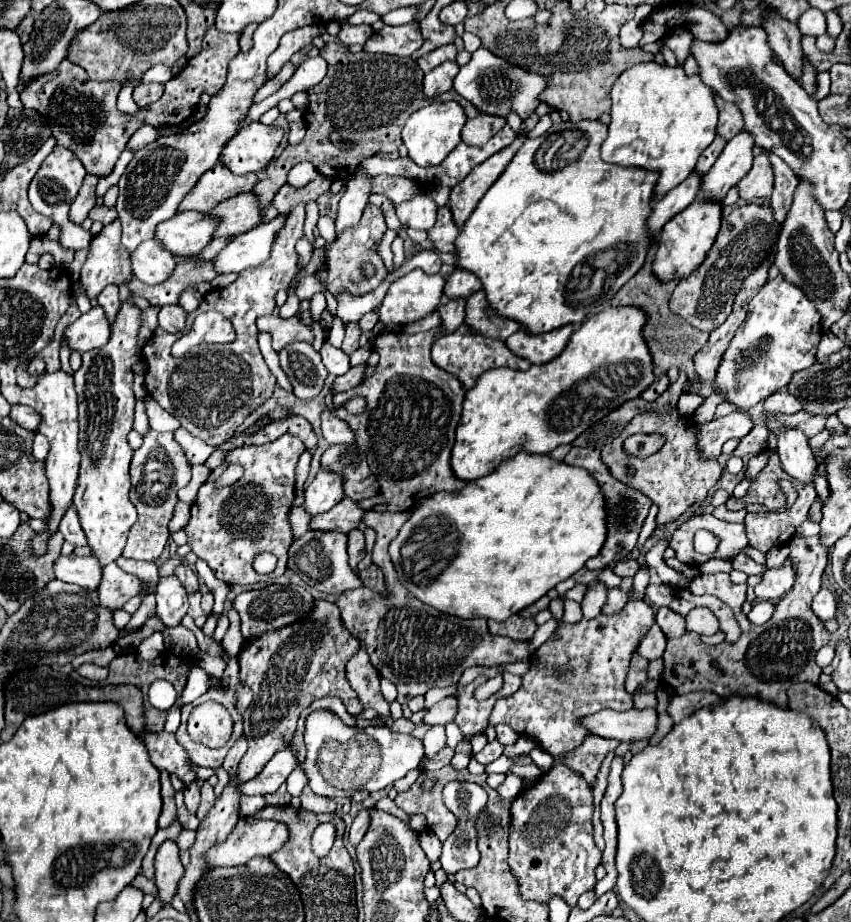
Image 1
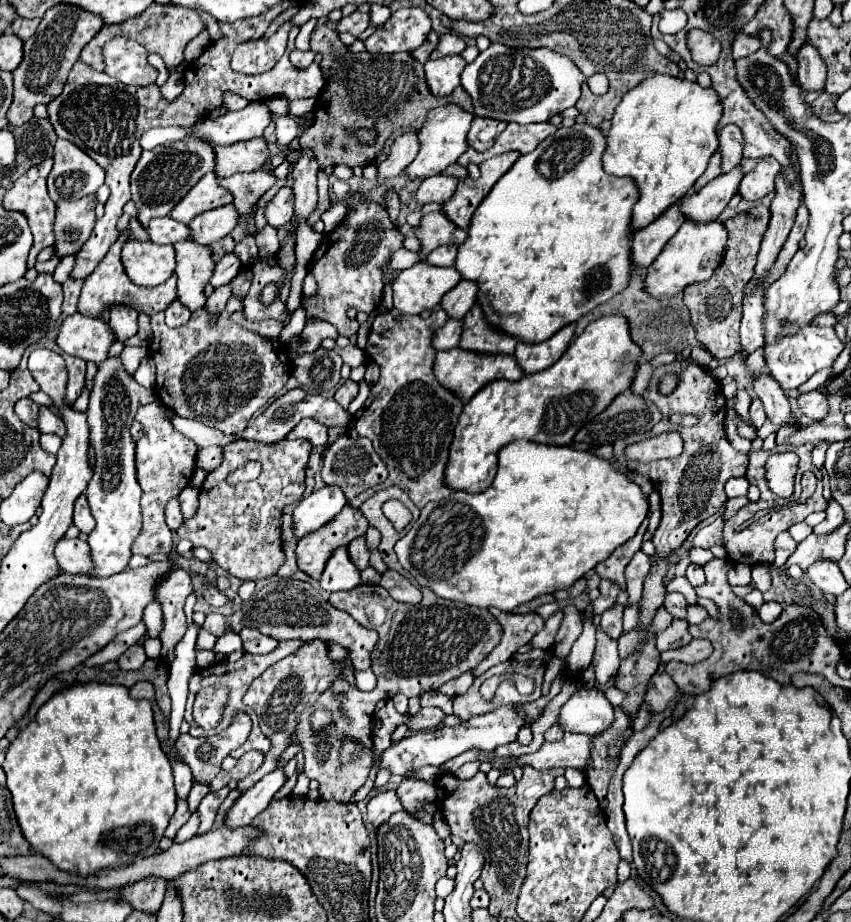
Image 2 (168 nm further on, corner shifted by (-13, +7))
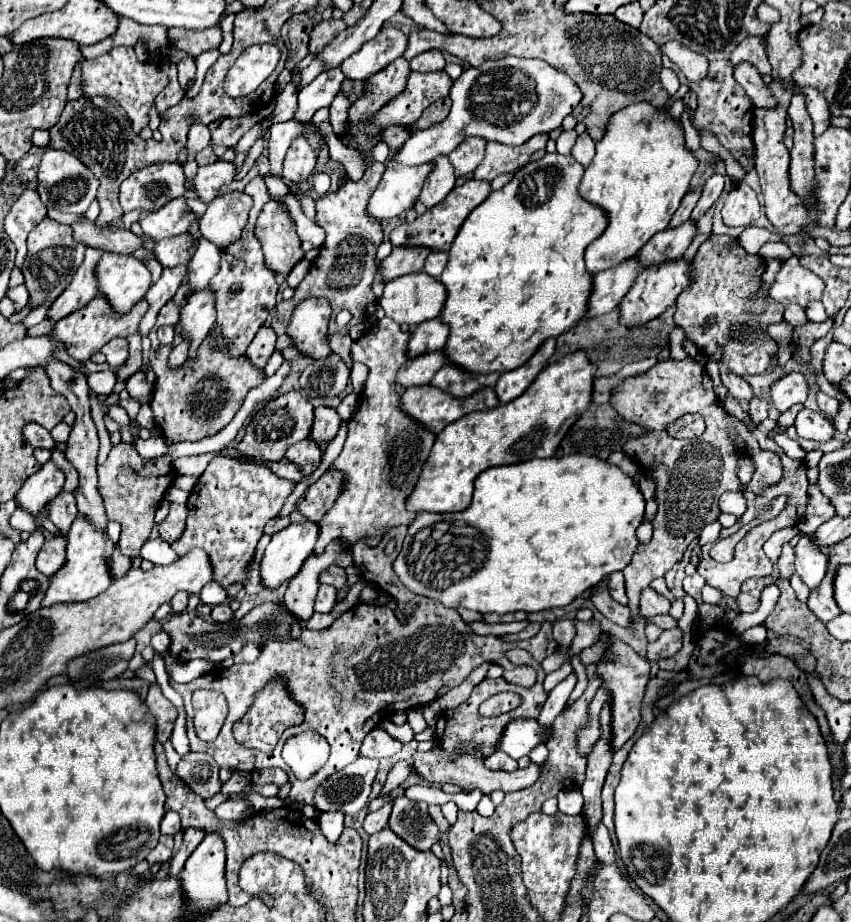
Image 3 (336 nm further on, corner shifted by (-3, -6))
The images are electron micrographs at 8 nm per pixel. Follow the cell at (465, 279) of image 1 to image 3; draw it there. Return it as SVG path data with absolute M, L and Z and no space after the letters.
M439 319L417 325L415 331L411 331L407 343L407 359L439 351L441 345L445 345L445 337L449 337L449 329L445 329L445 325L441 325Z

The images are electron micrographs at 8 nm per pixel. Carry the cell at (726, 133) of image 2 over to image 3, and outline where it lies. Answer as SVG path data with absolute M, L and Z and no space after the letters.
M715 173L711 179L707 179L707 183L705 183L705 187L703 187L703 193L701 193L701 199L697 201L697 205L695 205L695 209L693 209L693 213L691 213L691 219L697 223L705 213L707 213L707 209L719 199L719 195L721 195L721 191L723 191L723 183L725 183L725 179L719 175L719 173Z

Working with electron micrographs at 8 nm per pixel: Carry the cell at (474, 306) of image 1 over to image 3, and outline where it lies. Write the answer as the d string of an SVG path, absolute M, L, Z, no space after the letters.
M445 363L443 369L439 369L431 381L433 387L449 393L451 397L469 397L485 387L495 387L499 375L497 373L489 373L485 377L469 377L469 373L461 373L455 365Z

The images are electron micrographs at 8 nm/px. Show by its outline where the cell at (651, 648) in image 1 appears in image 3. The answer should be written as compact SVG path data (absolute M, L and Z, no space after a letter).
M679 627L663 631L657 641L647 645L647 659L649 661L659 661L659 659L671 657L681 649L681 643L683 643L683 633L681 633Z

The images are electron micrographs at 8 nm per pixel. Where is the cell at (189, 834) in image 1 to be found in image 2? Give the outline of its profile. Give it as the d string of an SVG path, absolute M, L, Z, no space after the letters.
M177 800L177 810L175 810L175 814L173 814L173 818L171 818L171 822L165 830L165 836L173 840L175 834L179 832L179 828L189 820L189 816L191 816L191 812L189 812L189 806L187 806L187 800Z

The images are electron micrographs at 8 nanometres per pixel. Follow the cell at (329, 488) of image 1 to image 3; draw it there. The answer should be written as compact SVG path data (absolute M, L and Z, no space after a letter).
M311 521L291 523L287 529L275 533L261 559L261 585L273 591L293 579L313 551L315 543L317 525Z

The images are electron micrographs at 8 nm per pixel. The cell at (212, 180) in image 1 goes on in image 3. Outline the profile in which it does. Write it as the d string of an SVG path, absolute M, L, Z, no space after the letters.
M183 197L173 199L173 201L165 203L161 209L141 215L139 225L141 225L143 233L147 237L151 237L153 241L181 235L189 229L189 225L195 219L195 213L187 213L185 209L187 209L187 205L185 205Z

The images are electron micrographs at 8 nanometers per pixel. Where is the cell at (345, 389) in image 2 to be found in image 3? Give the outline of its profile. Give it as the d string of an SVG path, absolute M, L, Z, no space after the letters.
M317 407L309 439L315 441L315 443L331 441L337 435L339 425L341 425L341 419L339 419L335 409L331 409L331 407Z

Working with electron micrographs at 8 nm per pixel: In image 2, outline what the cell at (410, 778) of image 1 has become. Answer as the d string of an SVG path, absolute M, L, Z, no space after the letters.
M407 778L399 784L397 788L397 796L403 802L403 808L413 814L415 810L421 808L423 802L435 802L435 784L427 782L427 780L419 780L419 778Z

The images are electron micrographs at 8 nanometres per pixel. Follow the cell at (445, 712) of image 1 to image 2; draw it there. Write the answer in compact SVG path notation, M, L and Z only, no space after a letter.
M421 708L415 716L411 716L411 720L407 722L411 732L419 732L419 730L433 730L437 726L443 724L445 720L445 712L441 708Z

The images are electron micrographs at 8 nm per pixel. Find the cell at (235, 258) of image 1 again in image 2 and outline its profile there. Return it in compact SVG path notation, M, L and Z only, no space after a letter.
M229 252L229 254L225 254L219 262L217 262L217 266L215 266L215 272L213 272L213 278L211 278L211 286L213 288L217 288L217 286L223 286L223 284L229 284L237 274L239 274L239 270L241 270L241 260L239 260L239 256L235 254L235 252Z

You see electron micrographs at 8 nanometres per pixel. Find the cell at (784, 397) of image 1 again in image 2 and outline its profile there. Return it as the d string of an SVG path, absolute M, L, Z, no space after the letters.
M811 390L805 394L797 396L797 404L801 408L801 412L813 420L821 420L825 418L829 406L827 406L827 396L821 390Z

